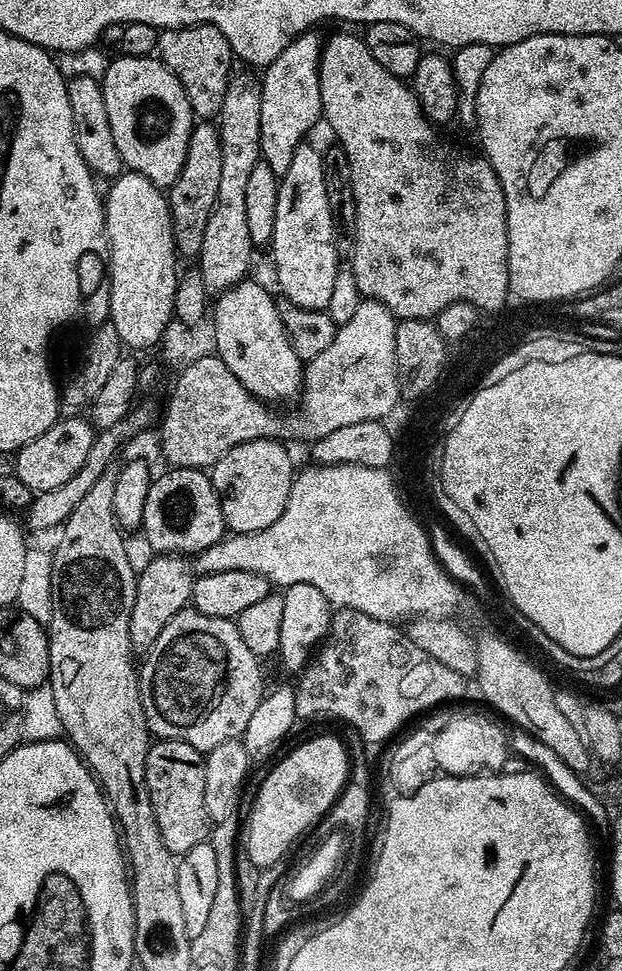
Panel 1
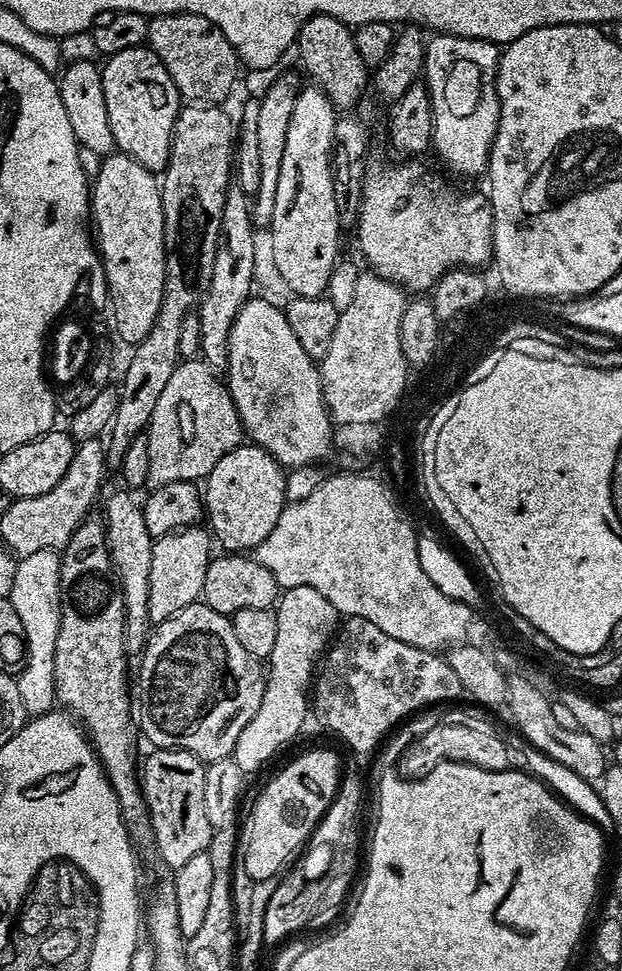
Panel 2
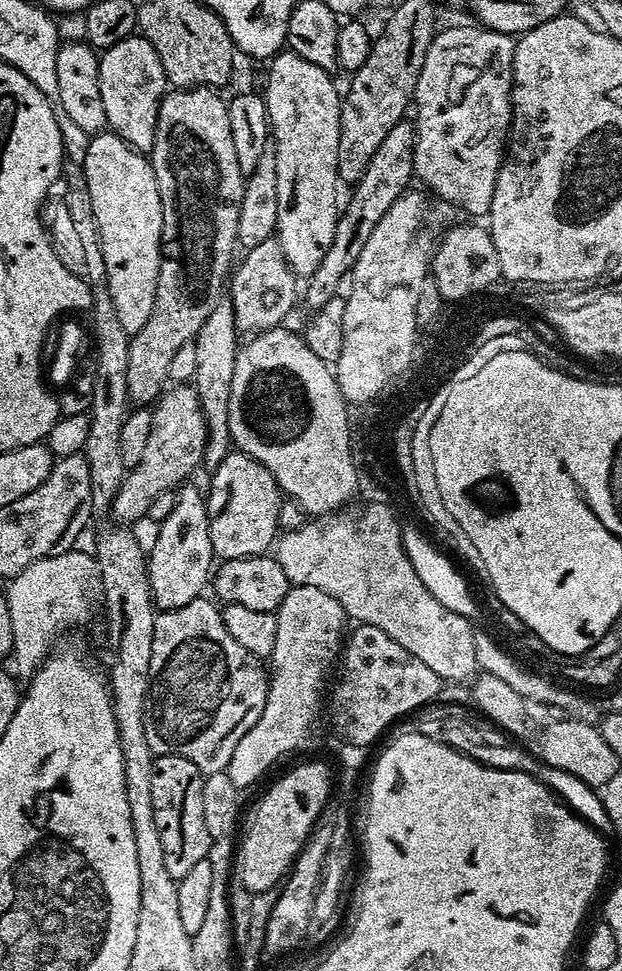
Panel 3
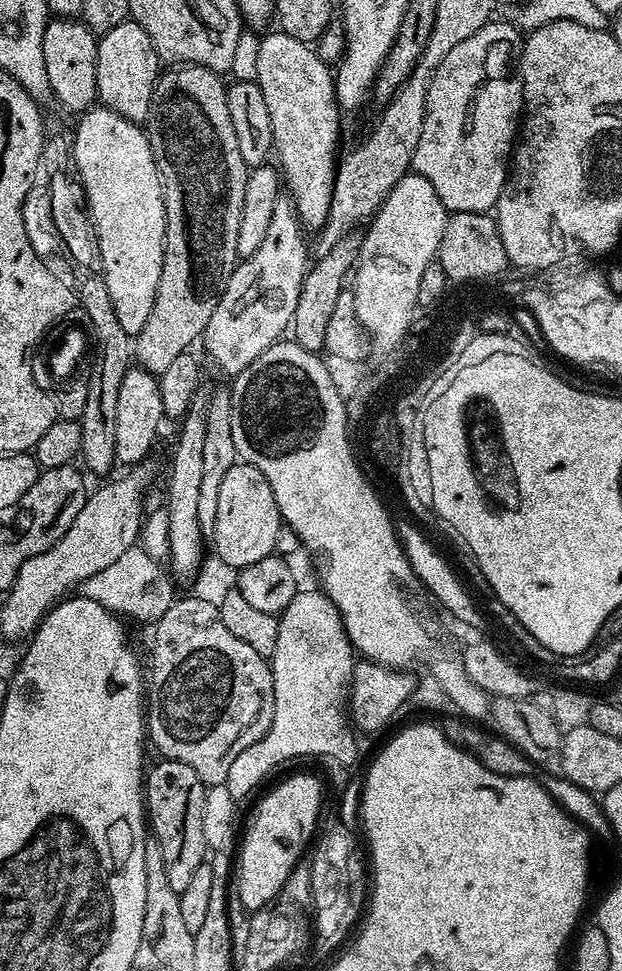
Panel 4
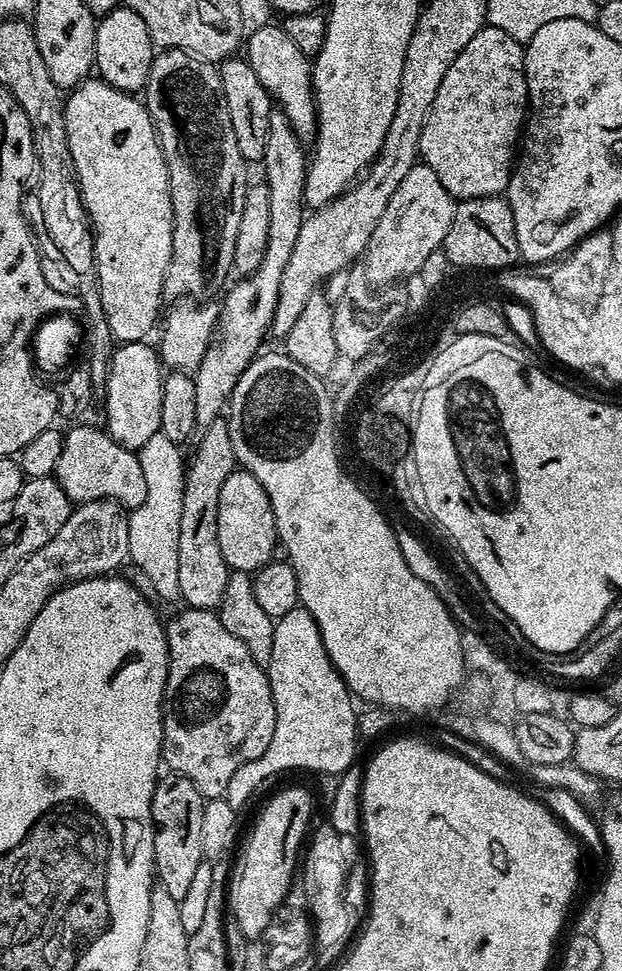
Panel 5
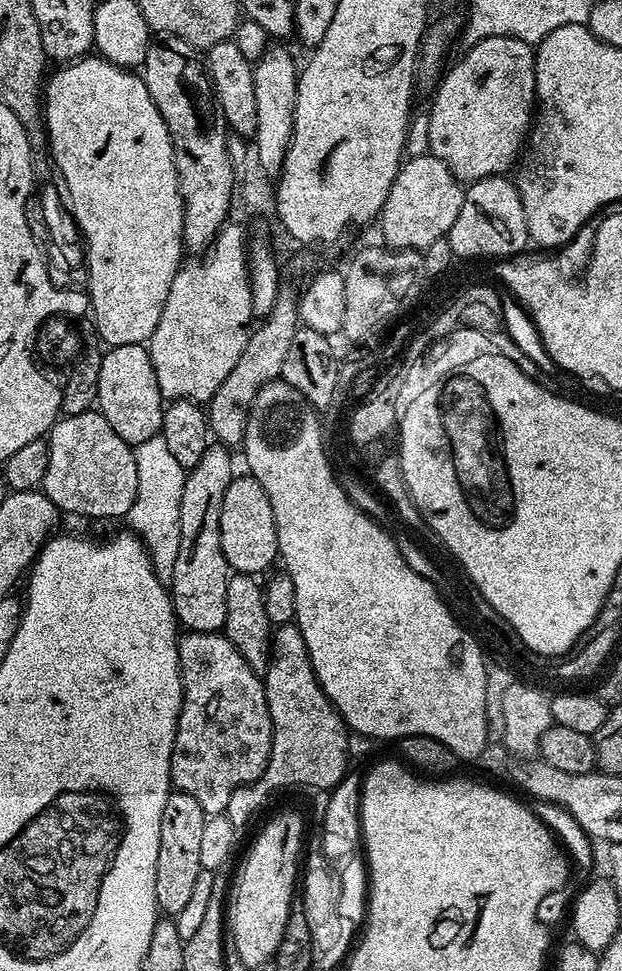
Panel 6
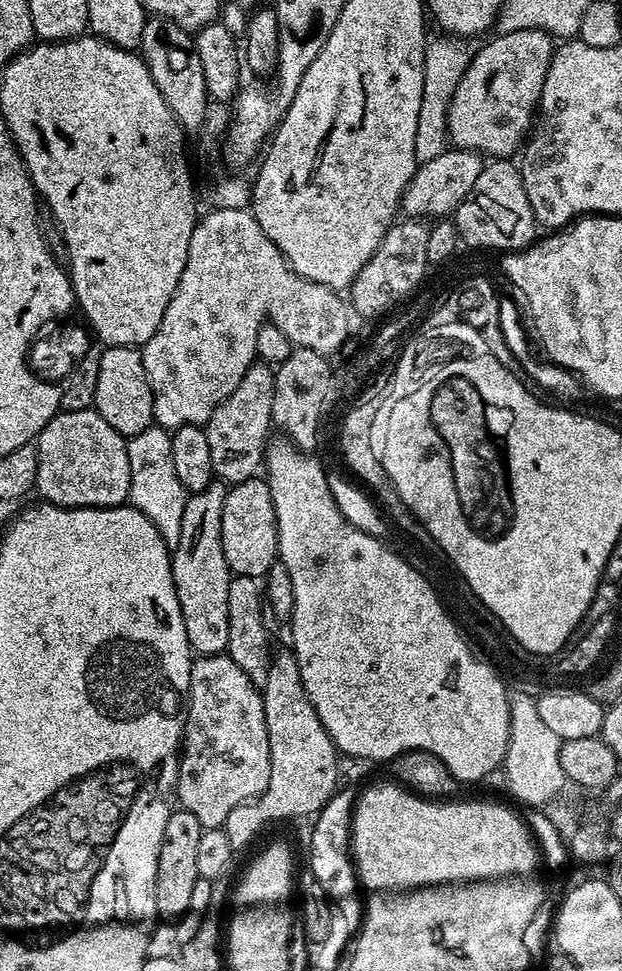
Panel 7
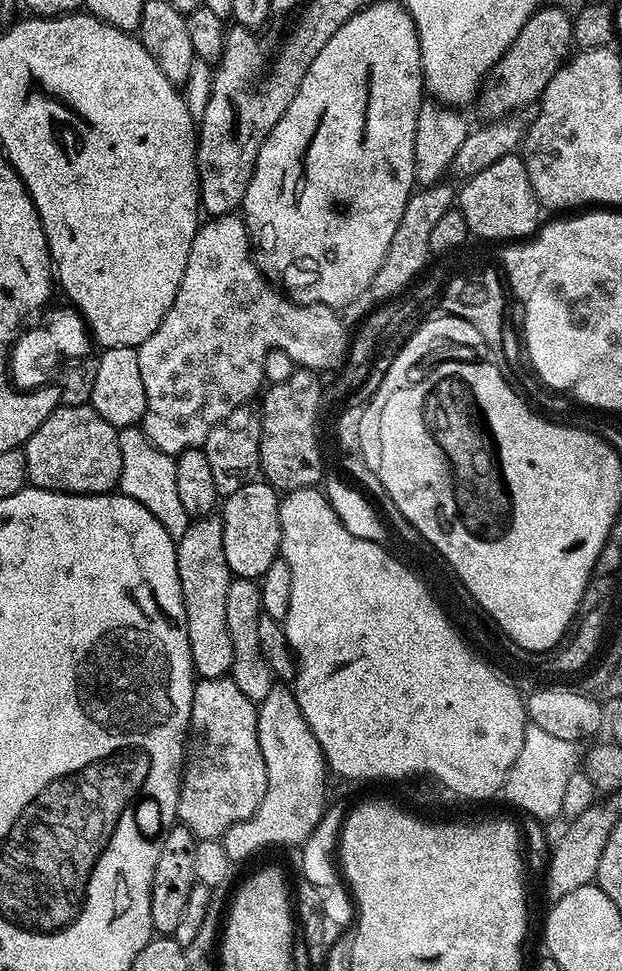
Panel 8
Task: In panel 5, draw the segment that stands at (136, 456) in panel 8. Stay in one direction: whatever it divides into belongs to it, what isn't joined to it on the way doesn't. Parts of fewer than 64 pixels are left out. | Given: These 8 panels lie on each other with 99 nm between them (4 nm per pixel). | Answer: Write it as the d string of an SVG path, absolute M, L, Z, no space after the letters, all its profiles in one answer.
M159 432L154 438L149 438L146 446L138 450L142 475L146 477L146 499L142 506L128 512L128 533L130 546L128 547L128 560L142 575L148 579L157 596L162 600L180 600L180 587L178 586L178 530L182 522L182 494L184 493L184 474L186 471L186 456L183 456L181 445L170 442L166 434Z

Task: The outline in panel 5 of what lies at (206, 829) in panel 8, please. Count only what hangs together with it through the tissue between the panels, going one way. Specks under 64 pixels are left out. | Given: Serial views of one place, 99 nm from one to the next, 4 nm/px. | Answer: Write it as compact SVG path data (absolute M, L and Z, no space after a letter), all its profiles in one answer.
M185 607L183 611L178 613L172 621L169 619L166 624L168 634L168 677L166 678L166 690L164 691L165 745L162 760L167 767L168 764L172 767L169 769L173 773L190 778L190 782L194 782L194 786L198 786L198 790L205 801L218 800L223 797L230 778L234 778L234 773L242 766L246 766L246 762L266 754L266 750L274 738L274 726L276 725L274 698L270 690L267 671L258 662L254 662L254 658L250 658L250 650L246 650L246 646L242 646L242 642L238 642L238 638L234 638L234 634L230 634L230 630L226 630L226 626L222 626L219 615L215 611L206 608L189 607Z

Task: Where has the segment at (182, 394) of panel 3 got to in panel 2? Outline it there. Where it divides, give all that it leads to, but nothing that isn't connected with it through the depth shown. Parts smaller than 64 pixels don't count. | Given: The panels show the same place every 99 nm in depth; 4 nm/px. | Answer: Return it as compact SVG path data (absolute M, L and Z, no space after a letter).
M184 358L177 363L174 374L162 389L162 395L154 405L154 414L150 418L146 429L148 445L150 446L150 474L148 484L152 488L161 488L170 482L193 482L203 481L218 466L218 462L230 450L239 448L244 436L244 427L240 424L238 410L232 401L225 381L217 373L212 371L211 366L204 363L200 358Z

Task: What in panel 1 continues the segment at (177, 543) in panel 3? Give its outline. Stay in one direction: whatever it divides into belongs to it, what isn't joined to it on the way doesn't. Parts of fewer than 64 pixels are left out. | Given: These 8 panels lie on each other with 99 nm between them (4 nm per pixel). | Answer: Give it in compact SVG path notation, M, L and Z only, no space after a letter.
M156 554L153 560L143 569L139 569L136 577L136 593L134 594L134 610L130 610L130 642L133 649L147 650L154 646L158 634L162 634L162 626L174 618L183 608L189 607L192 599L192 582L194 568L180 554Z

